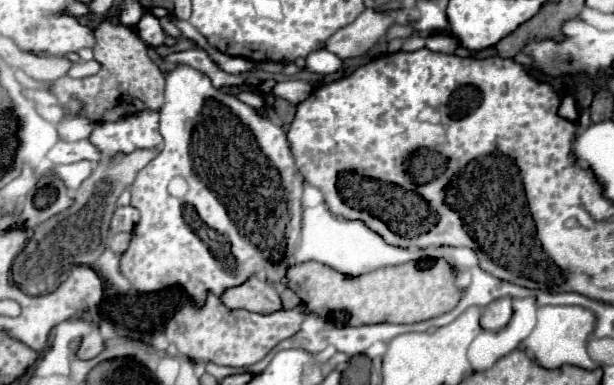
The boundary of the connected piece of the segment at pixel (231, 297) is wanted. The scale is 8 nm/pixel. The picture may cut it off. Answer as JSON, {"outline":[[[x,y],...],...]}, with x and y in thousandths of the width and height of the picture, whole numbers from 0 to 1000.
{"outline":[[[410,719],[410,730],[401,730],[384,751],[371,751],[371,761],[362,771],[362,787],[371,803],[401,803],[423,818],[440,818],[463,803],[446,740],[436,740],[423,719]]]}

